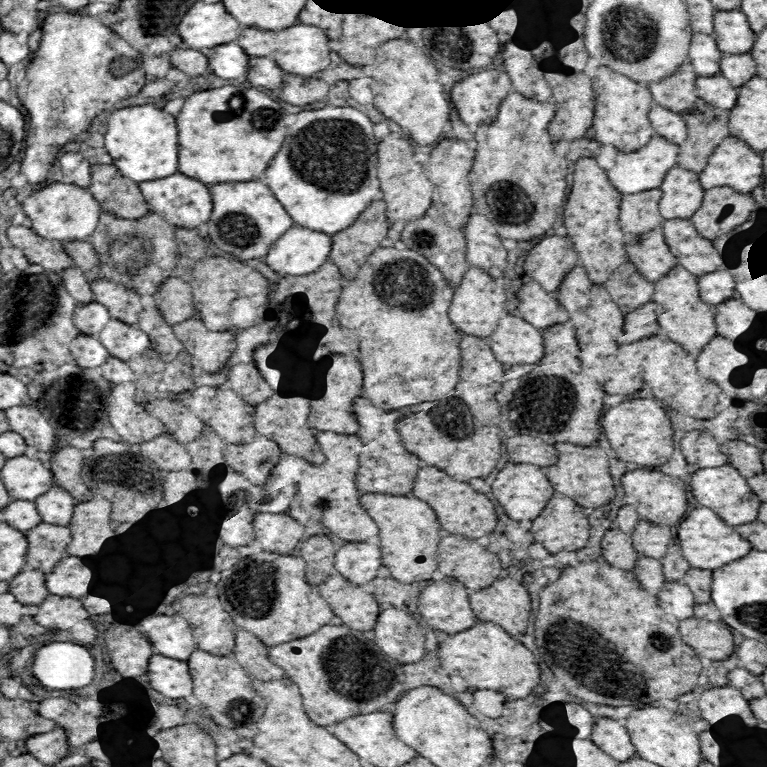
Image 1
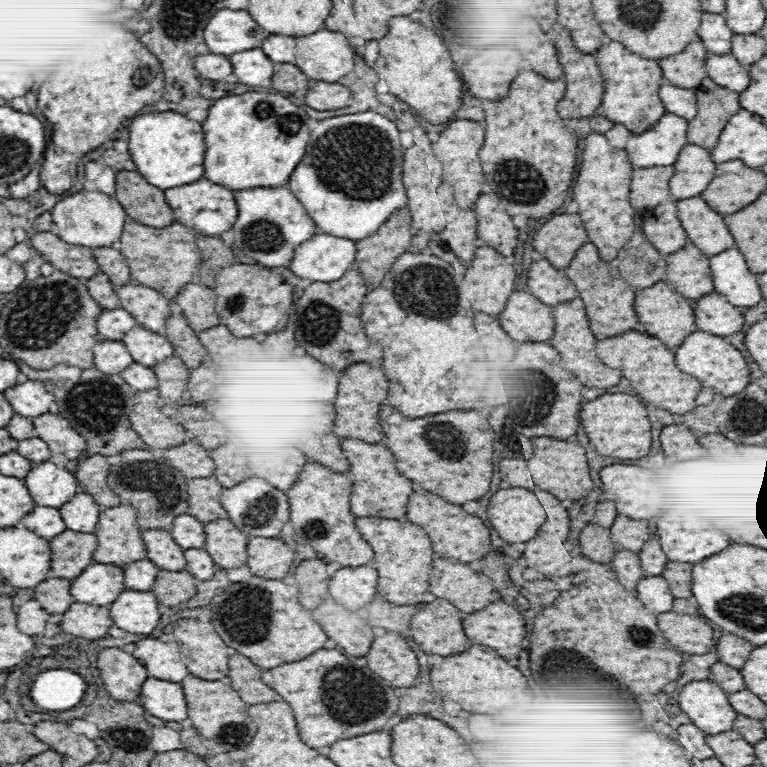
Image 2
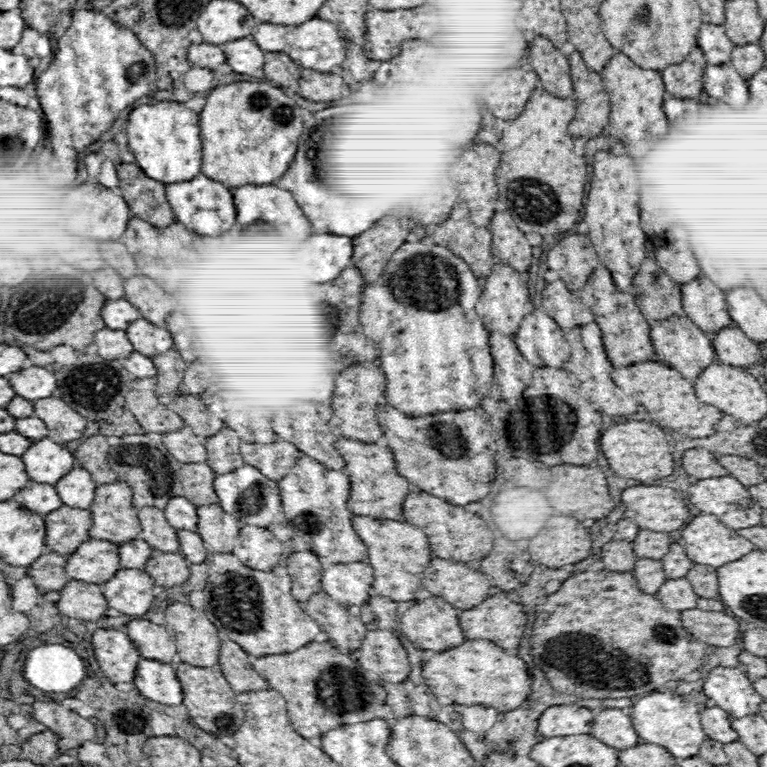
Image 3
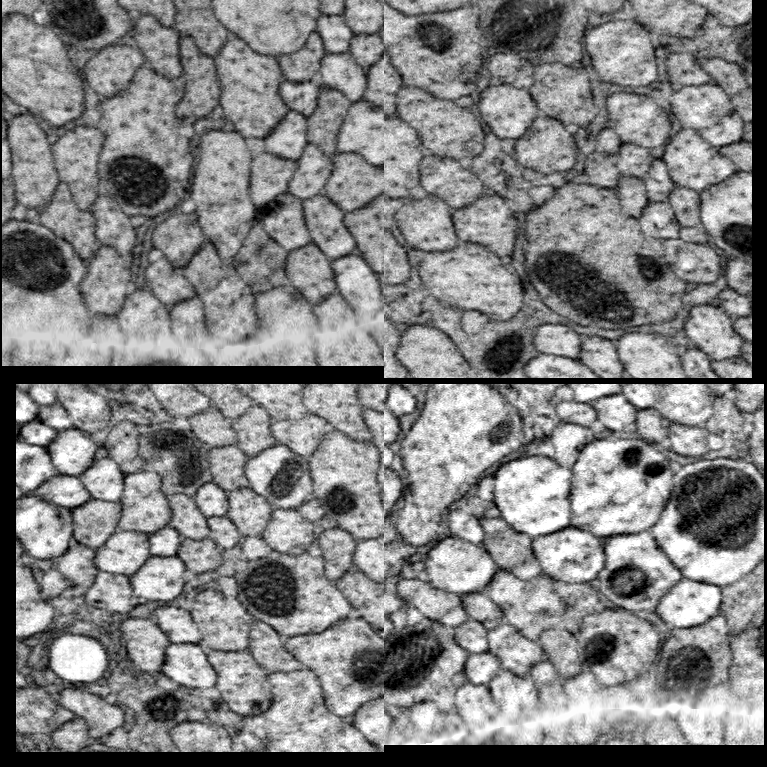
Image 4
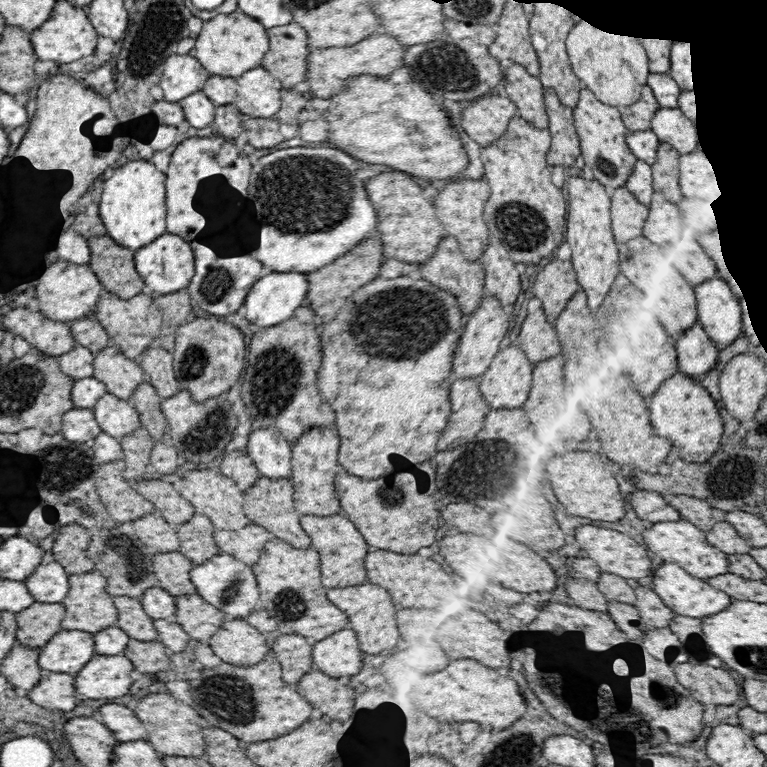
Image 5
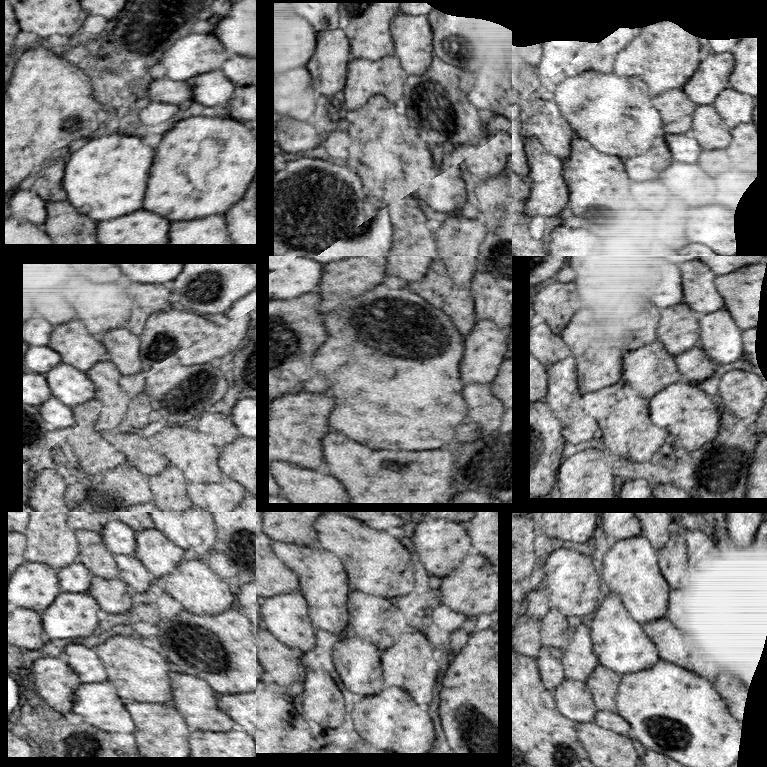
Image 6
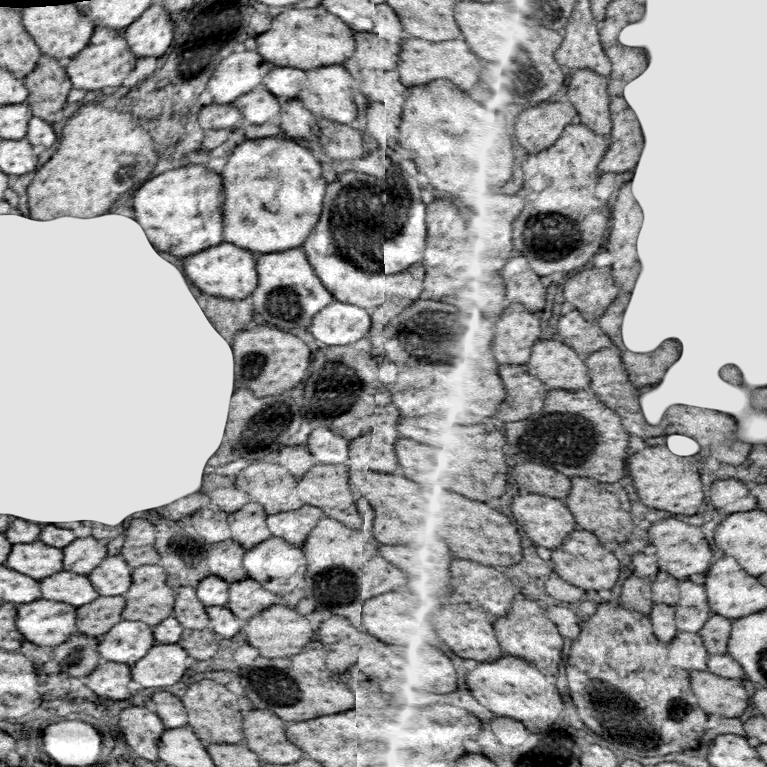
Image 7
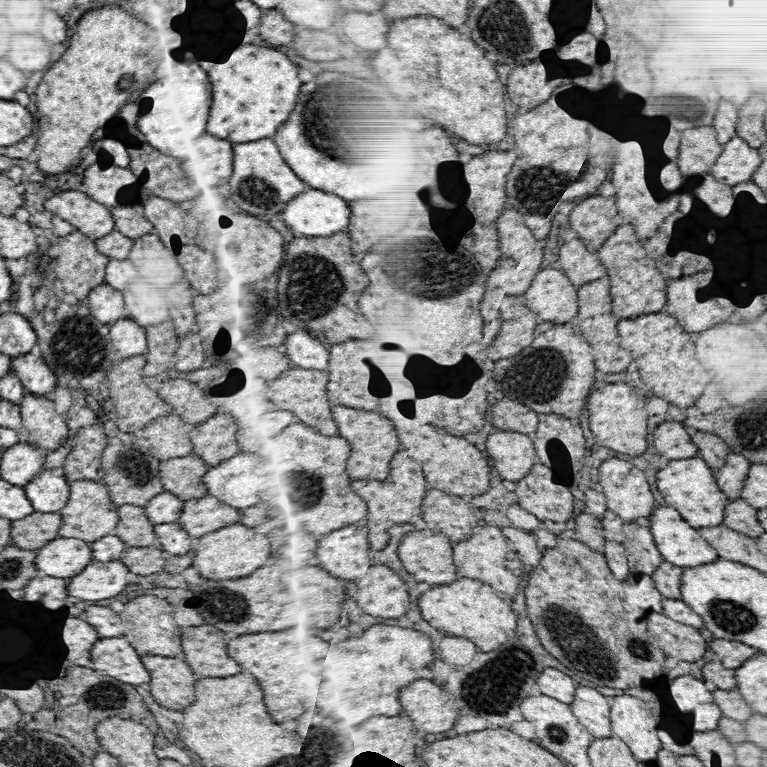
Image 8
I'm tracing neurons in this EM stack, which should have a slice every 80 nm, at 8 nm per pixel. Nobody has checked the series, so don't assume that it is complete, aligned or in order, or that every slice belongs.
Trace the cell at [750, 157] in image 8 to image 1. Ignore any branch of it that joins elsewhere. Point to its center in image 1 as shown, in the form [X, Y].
[681, 196]

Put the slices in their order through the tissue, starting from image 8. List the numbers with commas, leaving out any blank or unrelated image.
8, 7, 6, 5, 4, 3, 2, 1

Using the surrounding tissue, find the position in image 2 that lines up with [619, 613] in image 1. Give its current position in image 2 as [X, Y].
[610, 636]

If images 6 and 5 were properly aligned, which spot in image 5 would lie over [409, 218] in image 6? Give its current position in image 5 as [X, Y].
[402, 195]

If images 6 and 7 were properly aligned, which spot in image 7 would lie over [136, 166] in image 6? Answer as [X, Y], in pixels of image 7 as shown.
[202, 198]

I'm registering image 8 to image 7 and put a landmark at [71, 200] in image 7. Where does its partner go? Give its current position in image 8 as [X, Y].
[81, 100]

